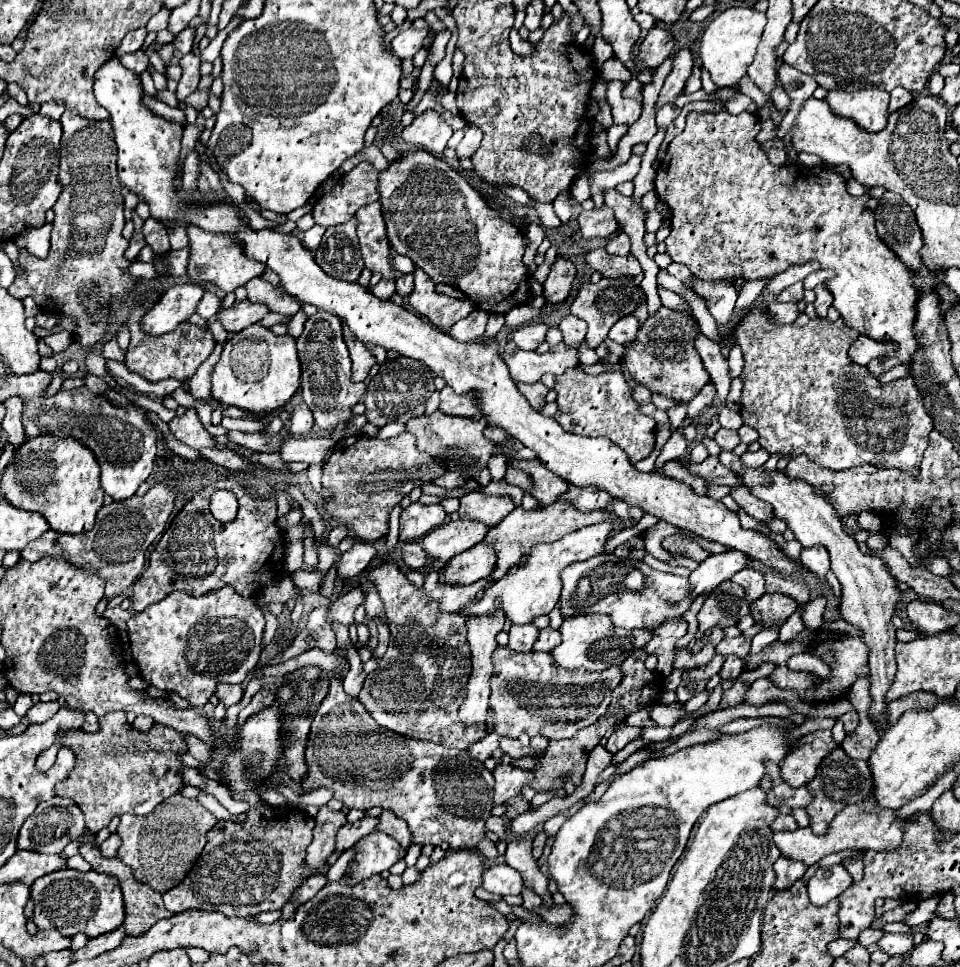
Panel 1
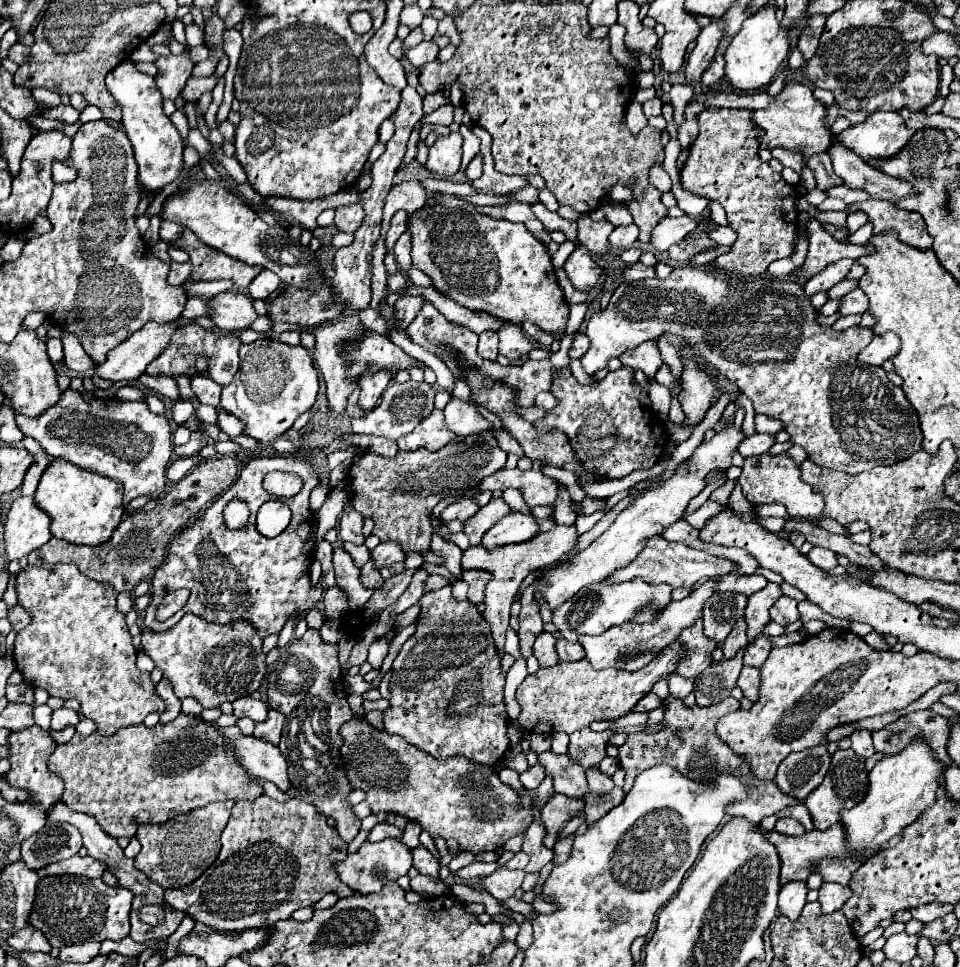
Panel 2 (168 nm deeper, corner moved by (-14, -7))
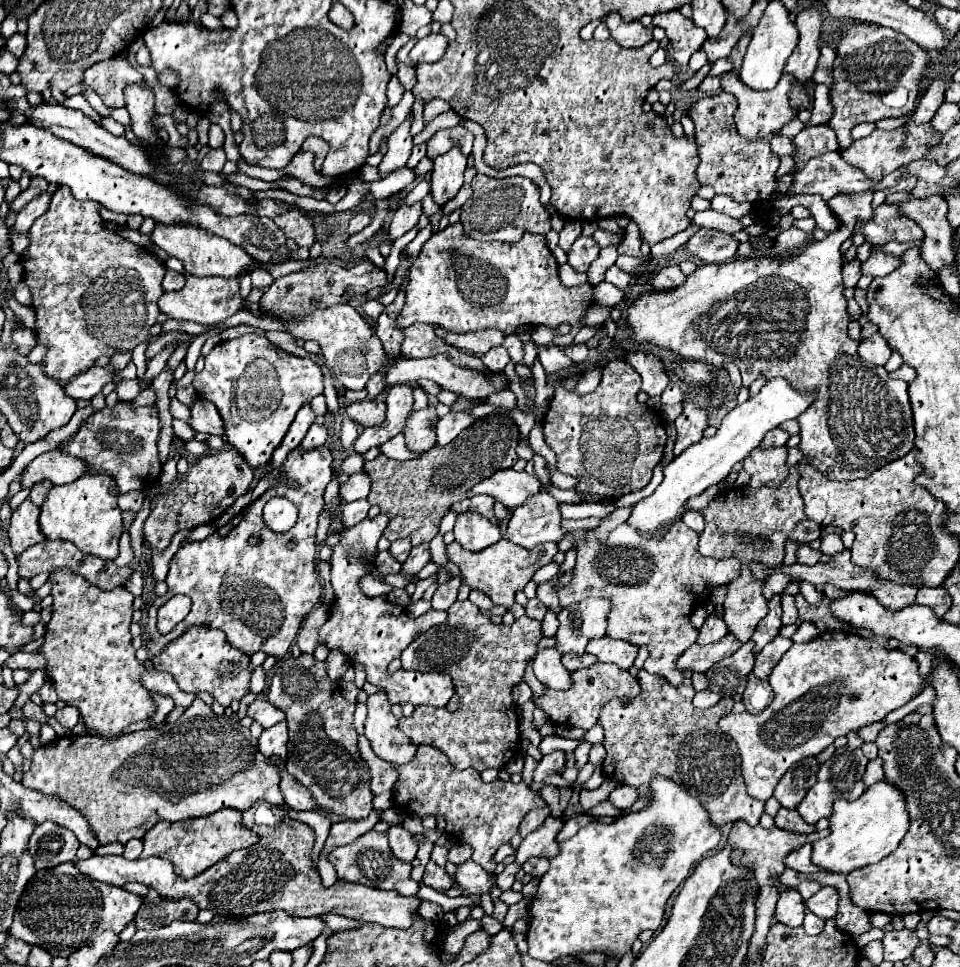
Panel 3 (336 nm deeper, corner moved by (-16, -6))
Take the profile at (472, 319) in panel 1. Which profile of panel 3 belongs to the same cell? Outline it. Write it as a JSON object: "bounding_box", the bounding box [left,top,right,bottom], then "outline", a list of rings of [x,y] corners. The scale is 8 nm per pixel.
{"bounding_box":[482,346,510,372],"outline":[[[498,346],[498,348],[492,348],[488,354],[484,354],[482,362],[486,364],[486,368],[490,372],[502,372],[504,366],[510,362],[510,356],[504,346]]]}

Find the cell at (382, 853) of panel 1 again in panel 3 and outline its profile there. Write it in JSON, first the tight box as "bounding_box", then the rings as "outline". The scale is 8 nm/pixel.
{"bounding_box":[328,832,418,896],"outline":[[[366,832],[364,836],[360,836],[354,844],[348,846],[340,846],[334,848],[328,854],[328,860],[334,864],[338,878],[352,882],[352,884],[364,884],[364,886],[372,886],[372,888],[382,888],[382,890],[398,890],[402,896],[416,896],[418,890],[418,882],[410,880],[410,870],[412,864],[408,862],[400,862],[400,858],[396,858],[388,846],[388,836],[382,832]]]}

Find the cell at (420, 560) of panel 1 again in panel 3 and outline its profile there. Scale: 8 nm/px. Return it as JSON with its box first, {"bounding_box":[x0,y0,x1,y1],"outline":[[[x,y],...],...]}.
{"bounding_box":[400,544,430,576],"outline":[[[420,544],[416,548],[410,550],[410,556],[408,560],[402,564],[402,570],[400,574],[404,576],[418,576],[418,572],[430,562],[430,554],[428,554],[428,544]]]}

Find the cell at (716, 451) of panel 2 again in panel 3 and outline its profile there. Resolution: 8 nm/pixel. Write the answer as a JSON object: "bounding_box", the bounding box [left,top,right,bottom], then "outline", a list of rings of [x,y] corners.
{"bounding_box":[626,378,814,536],"outline":[[[784,378],[770,380],[756,398],[750,398],[744,404],[730,410],[712,438],[702,438],[688,450],[684,450],[680,456],[676,456],[664,468],[664,480],[654,490],[654,494],[632,504],[632,514],[626,520],[626,524],[632,524],[632,528],[636,528],[642,536],[664,536],[668,530],[666,524],[684,514],[688,498],[698,496],[706,488],[722,482],[730,474],[732,466],[736,462],[742,462],[760,444],[766,432],[774,430],[790,418],[798,418],[812,404],[812,400],[814,394],[796,394],[796,390]]]}

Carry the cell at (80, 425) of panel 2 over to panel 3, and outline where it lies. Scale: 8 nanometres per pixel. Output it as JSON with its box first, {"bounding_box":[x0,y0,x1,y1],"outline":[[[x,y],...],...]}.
{"bounding_box":[60,402,162,494],"outline":[[[118,402],[114,408],[104,408],[88,416],[68,444],[60,444],[60,450],[88,462],[92,470],[110,474],[116,480],[120,494],[126,494],[132,490],[148,490],[158,482],[162,472],[158,438],[160,420],[156,406],[134,408],[132,402]]]}

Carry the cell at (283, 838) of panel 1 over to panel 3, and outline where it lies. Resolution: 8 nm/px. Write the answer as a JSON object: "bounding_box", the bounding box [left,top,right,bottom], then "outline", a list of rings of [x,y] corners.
{"bounding_box":[74,802,418,928],"outline":[[[254,802],[252,808],[242,812],[242,826],[256,832],[258,842],[252,848],[234,850],[200,876],[182,880],[174,874],[172,864],[164,858],[138,858],[126,860],[124,856],[98,856],[92,854],[88,860],[74,860],[74,866],[100,882],[124,886],[126,882],[142,882],[164,898],[180,900],[190,898],[198,900],[198,908],[228,912],[230,918],[268,912],[268,910],[286,910],[292,916],[320,916],[326,912],[342,914],[348,918],[376,922],[386,928],[408,928],[412,926],[412,914],[418,908],[418,898],[404,898],[396,890],[376,890],[370,886],[336,882],[330,888],[322,886],[320,874],[312,864],[314,850],[314,830],[298,820],[288,818],[278,806],[268,802]]]}

